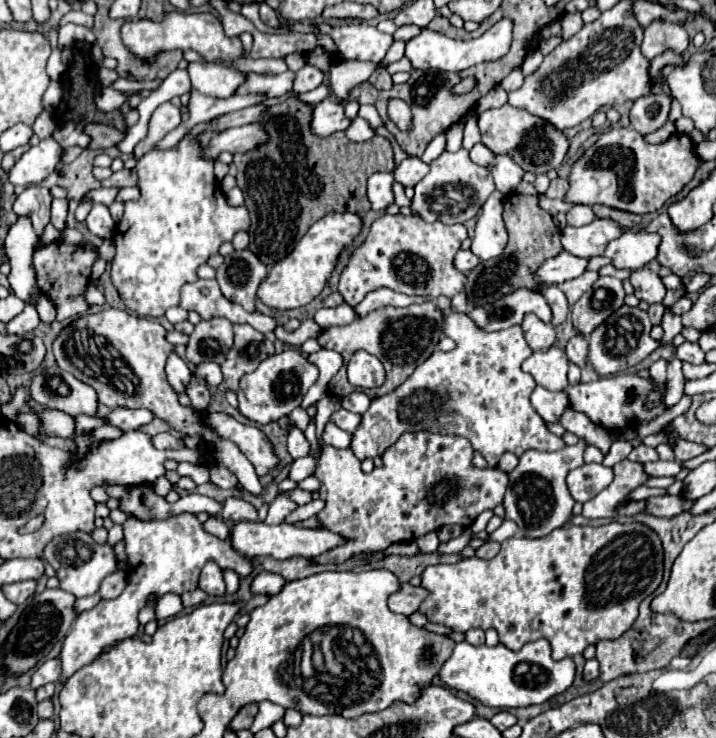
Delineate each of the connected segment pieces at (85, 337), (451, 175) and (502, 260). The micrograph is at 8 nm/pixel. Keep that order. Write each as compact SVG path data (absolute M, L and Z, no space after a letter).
M110 308L110 310L102 310L100 314L82 316L82 318L74 320L68 328L64 328L60 332L60 336L54 340L54 356L56 356L58 366L64 372L74 374L80 382L84 382L84 384L88 384L88 386L92 386L96 390L100 404L106 404L108 408L148 408L154 416L166 420L180 434L198 436L198 438L206 440L208 446L210 446L210 450L216 456L216 462L220 466L228 468L248 492L252 492L254 496L260 496L262 494L262 484L260 484L260 480L258 480L252 464L236 448L236 444L232 444L228 440L220 440L210 428L206 428L200 422L202 418L198 414L194 418L194 414L192 414L190 408L180 406L178 396L176 396L176 392L172 392L172 386L168 384L168 378L166 378L166 372L164 372L166 358L172 352L172 344L164 336L166 336L166 330L160 324L156 324L156 320L140 318L140 316L134 316L134 314L126 312L126 310L114 310L114 308Z
M460 148L458 152L444 152L430 162L430 172L414 186L416 194L412 198L412 212L426 222L444 222L456 224L466 222L478 214L490 192L494 190L492 172L474 164L468 158L468 150Z
M510 194L504 200L504 222L508 230L508 246L506 250L488 262L478 264L470 274L466 276L466 296L470 306L490 304L492 300L500 300L508 292L516 292L518 288L528 288L534 292L544 292L546 284L536 284L534 272L544 264L544 260L556 256L562 252L560 244L560 228L554 224L554 218L540 208L538 196L522 196L522 194Z

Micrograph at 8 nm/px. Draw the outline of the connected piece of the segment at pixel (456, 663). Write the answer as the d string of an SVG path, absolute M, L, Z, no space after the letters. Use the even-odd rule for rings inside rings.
M534 640L524 644L522 650L512 652L506 646L498 644L494 648L482 644L472 646L468 642L460 642L454 646L452 656L444 662L440 670L440 678L446 686L462 690L472 698L480 700L492 708L518 708L532 706L550 700L556 694L562 694L574 682L576 666L572 658L552 660L548 640ZM518 666L528 666L528 670L518 670Z

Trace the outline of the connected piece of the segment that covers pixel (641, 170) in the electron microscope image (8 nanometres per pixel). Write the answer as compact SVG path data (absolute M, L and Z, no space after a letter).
M612 128L572 166L566 200L588 206L608 204L636 214L656 212L684 188L696 166L698 158L686 134L674 134L660 144L646 144L634 128Z

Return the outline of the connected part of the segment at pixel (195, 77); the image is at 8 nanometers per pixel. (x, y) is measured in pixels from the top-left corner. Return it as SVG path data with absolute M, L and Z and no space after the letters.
M190 62L188 74L194 90L214 98L230 98L244 82L244 76L238 70L214 62Z

